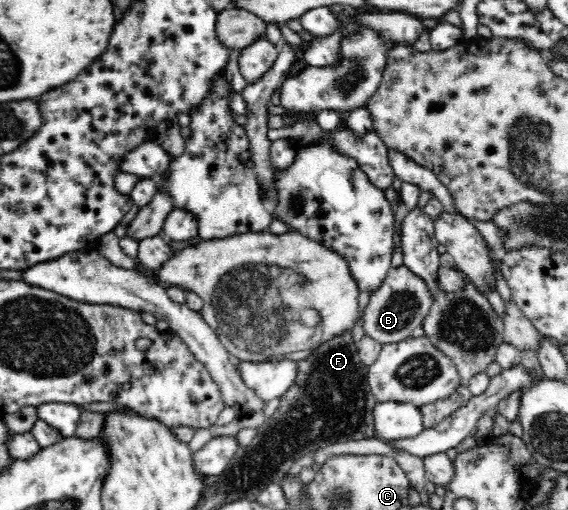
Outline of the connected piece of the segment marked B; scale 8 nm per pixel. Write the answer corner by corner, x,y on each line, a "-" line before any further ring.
406,265
393,267
382,286
369,298
365,309
365,334
382,345
400,342
408,338
412,330
416,330
426,318
433,303
432,290
424,278
411,272

